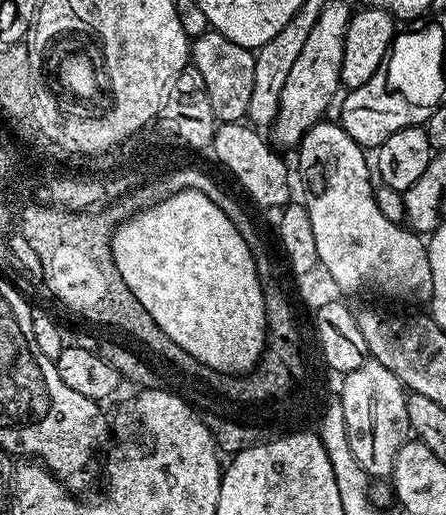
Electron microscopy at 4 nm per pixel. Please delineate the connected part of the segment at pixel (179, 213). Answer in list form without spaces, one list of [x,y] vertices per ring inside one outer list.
[[[183,189],[163,199],[158,205],[151,206],[150,209],[134,212],[113,231],[112,250],[115,267],[119,271],[119,275],[123,275],[123,283],[127,283],[127,287],[131,287],[131,295],[135,295],[135,299],[139,299],[139,303],[143,303],[143,307],[147,307],[147,315],[151,315],[151,319],[155,319],[155,323],[159,323],[159,327],[163,327],[165,334],[176,345],[183,347],[183,351],[187,351],[187,355],[199,359],[199,363],[211,367],[216,373],[245,375],[250,372],[248,369],[256,367],[257,360],[260,359],[261,352],[265,349],[265,341],[267,345],[265,296],[261,290],[261,276],[257,273],[253,252],[249,250],[249,245],[243,239],[243,235],[239,235],[239,231],[233,226],[231,219],[227,219],[227,215],[223,215],[223,211],[219,211],[219,207],[215,207],[215,204],[207,199],[207,195],[194,189]]]

